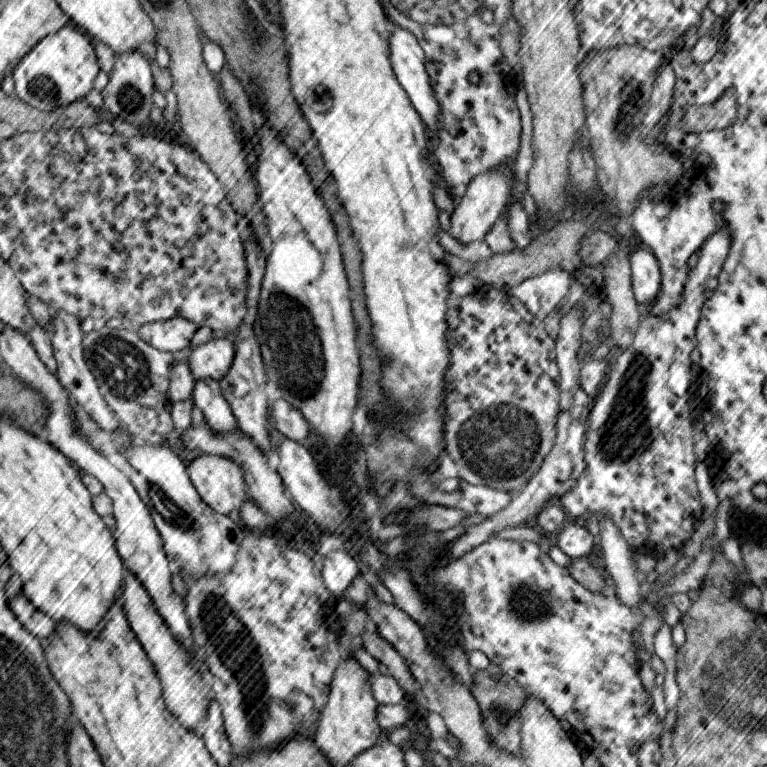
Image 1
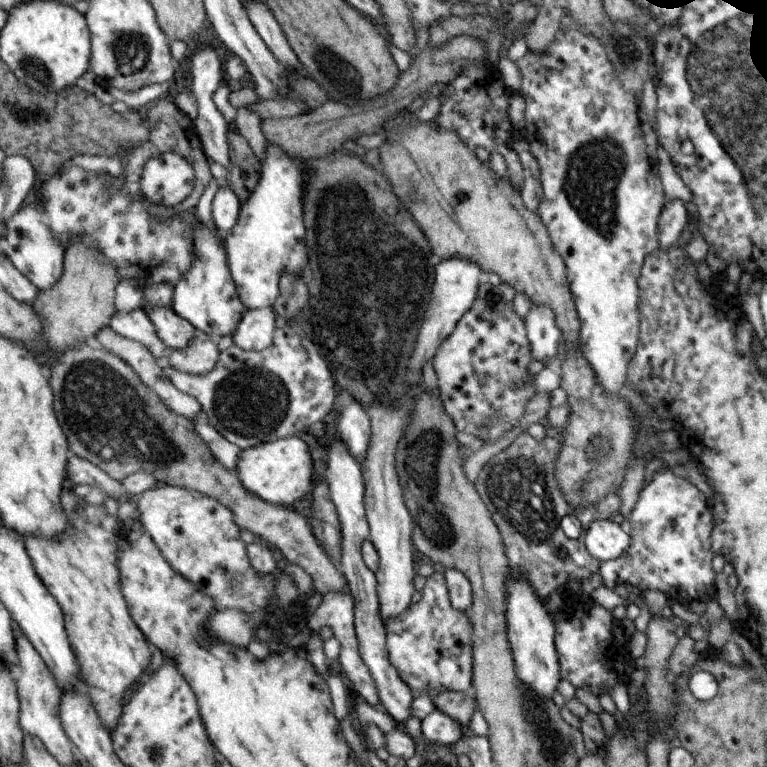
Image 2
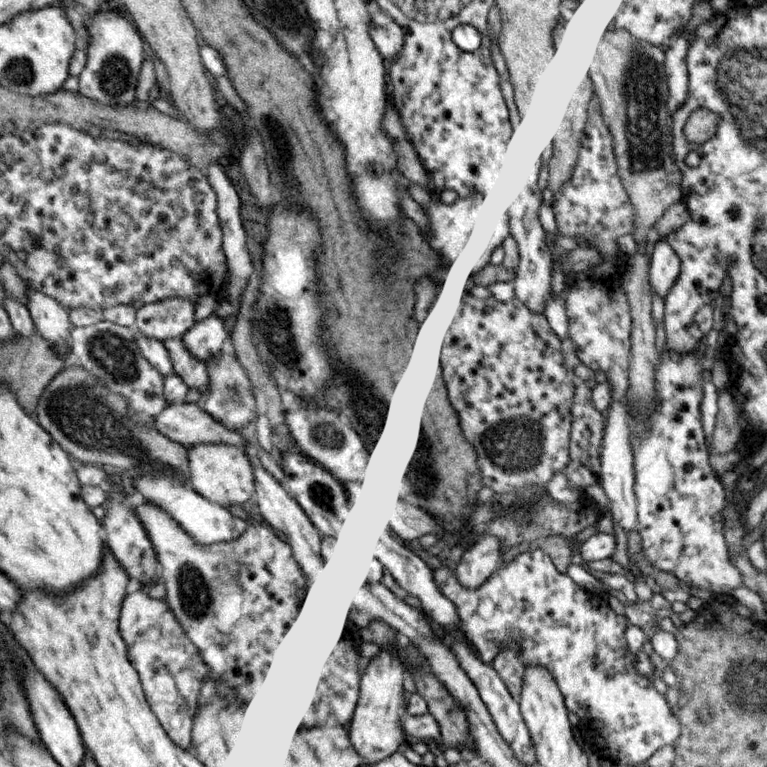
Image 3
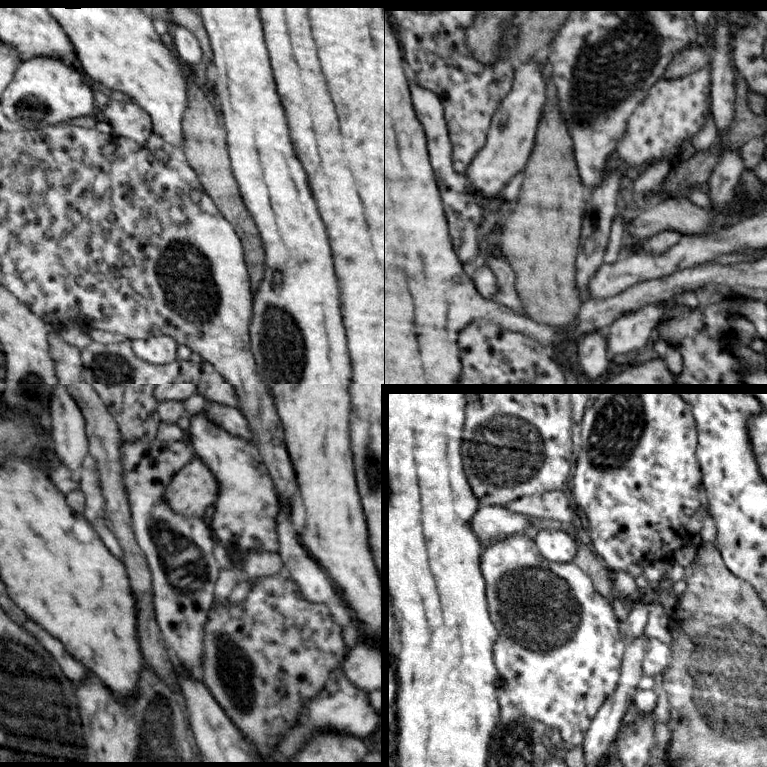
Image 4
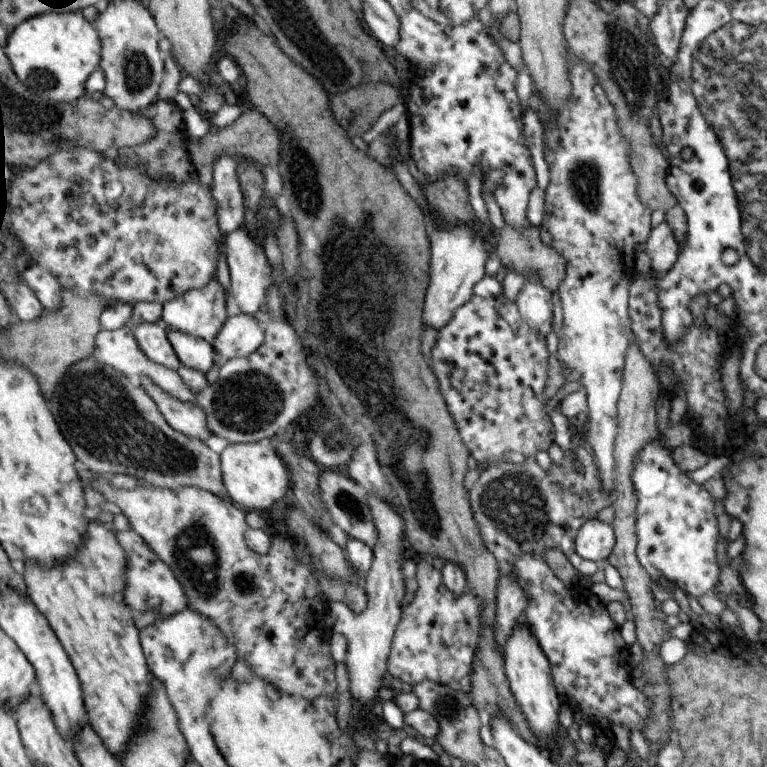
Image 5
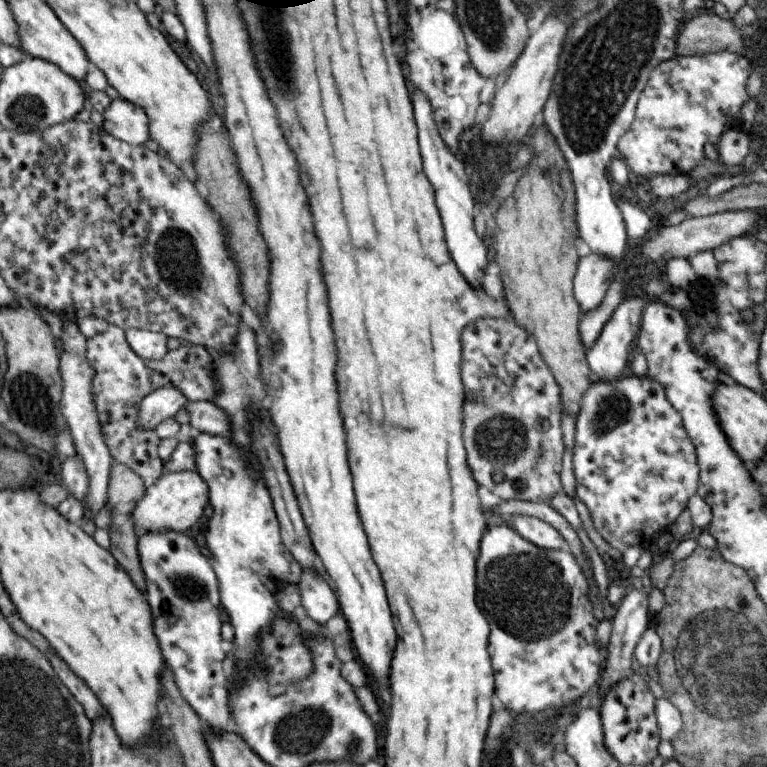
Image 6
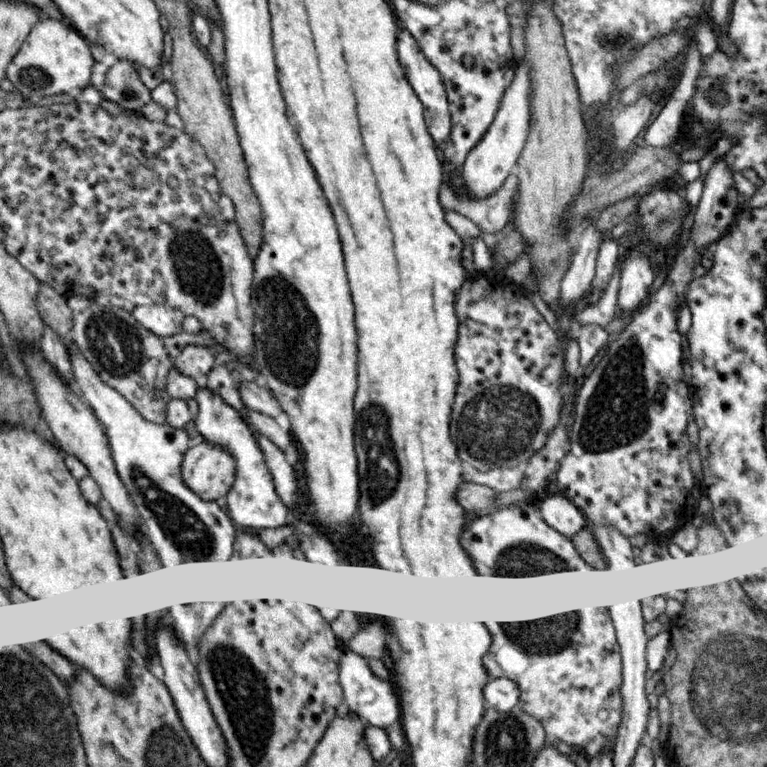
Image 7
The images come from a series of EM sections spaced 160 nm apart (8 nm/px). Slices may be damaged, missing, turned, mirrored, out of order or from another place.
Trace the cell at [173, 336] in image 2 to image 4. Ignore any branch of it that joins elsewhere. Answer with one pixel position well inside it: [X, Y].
[245, 520]

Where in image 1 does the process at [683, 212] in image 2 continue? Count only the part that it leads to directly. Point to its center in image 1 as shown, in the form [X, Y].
[645, 272]

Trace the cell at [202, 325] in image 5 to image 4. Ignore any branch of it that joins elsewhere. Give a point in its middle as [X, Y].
[162, 351]

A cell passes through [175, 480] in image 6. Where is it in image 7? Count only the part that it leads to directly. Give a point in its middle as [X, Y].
[211, 469]

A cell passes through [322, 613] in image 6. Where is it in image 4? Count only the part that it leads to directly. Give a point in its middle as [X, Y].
[315, 583]

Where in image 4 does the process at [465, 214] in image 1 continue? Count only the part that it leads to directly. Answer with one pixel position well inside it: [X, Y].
[509, 142]

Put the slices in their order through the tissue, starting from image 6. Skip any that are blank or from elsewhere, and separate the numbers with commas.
6, 4, 7, 1, 3, 5, 2

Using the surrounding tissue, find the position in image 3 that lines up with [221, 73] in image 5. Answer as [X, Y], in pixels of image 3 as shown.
[212, 69]

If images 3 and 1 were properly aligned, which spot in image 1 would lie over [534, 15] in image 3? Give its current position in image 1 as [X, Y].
[551, 23]

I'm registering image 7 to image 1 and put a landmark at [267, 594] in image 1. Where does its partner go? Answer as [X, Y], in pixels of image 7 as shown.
[269, 614]

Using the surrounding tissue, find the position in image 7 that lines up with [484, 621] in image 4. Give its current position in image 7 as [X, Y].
[481, 632]

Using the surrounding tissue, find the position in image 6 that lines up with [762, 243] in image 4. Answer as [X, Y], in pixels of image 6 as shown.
[761, 233]

